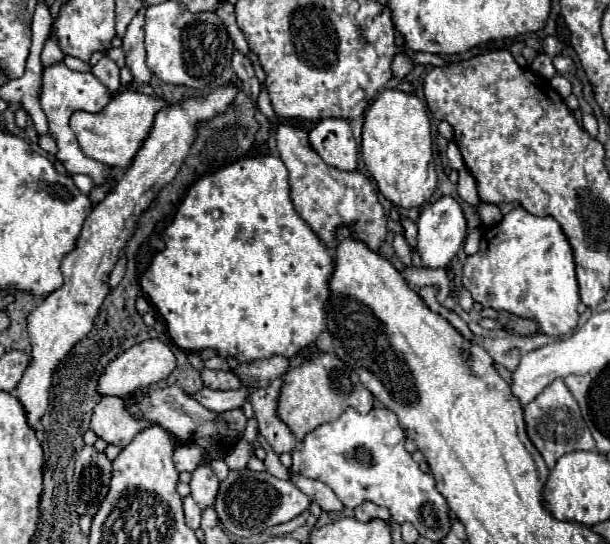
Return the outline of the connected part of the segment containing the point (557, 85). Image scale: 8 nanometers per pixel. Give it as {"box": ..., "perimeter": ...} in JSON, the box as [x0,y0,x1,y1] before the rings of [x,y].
{"box":[550,75,570,97],"perimeter":[[[554,75],[550,85],[554,87],[554,91],[560,95],[560,97],[568,97],[570,95],[570,83],[562,77],[562,75]]]}

